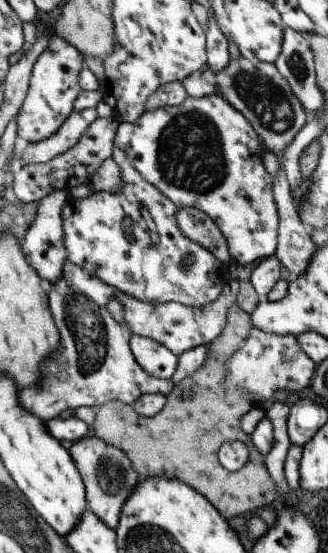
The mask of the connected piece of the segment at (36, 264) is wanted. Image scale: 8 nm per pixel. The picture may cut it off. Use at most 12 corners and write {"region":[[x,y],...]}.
{"region":[[68,190],[36,200],[20,245],[51,284],[67,260],[60,208]]}

